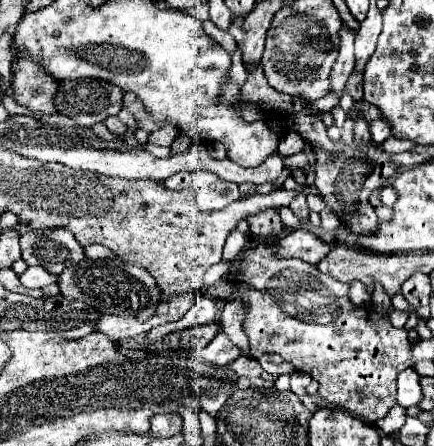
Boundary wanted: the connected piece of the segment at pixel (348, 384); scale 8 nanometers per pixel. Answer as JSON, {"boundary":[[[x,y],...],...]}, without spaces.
{"boundary":[[[258,245],[246,251],[242,261],[240,283],[244,285],[244,299],[250,305],[244,331],[250,339],[252,357],[264,353],[280,353],[280,357],[300,373],[310,375],[320,383],[318,395],[326,405],[336,405],[352,415],[376,423],[386,417],[396,405],[396,377],[400,371],[412,367],[412,343],[406,337],[406,329],[398,329],[386,315],[372,309],[354,305],[348,297],[348,285],[330,275],[322,275],[316,265],[306,265],[302,259],[276,259],[268,255],[274,245]]]}

